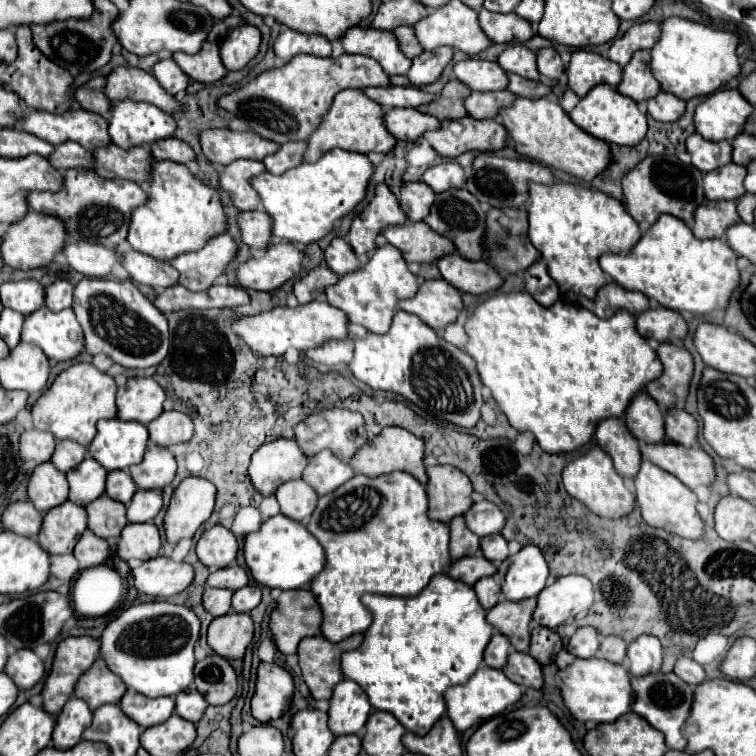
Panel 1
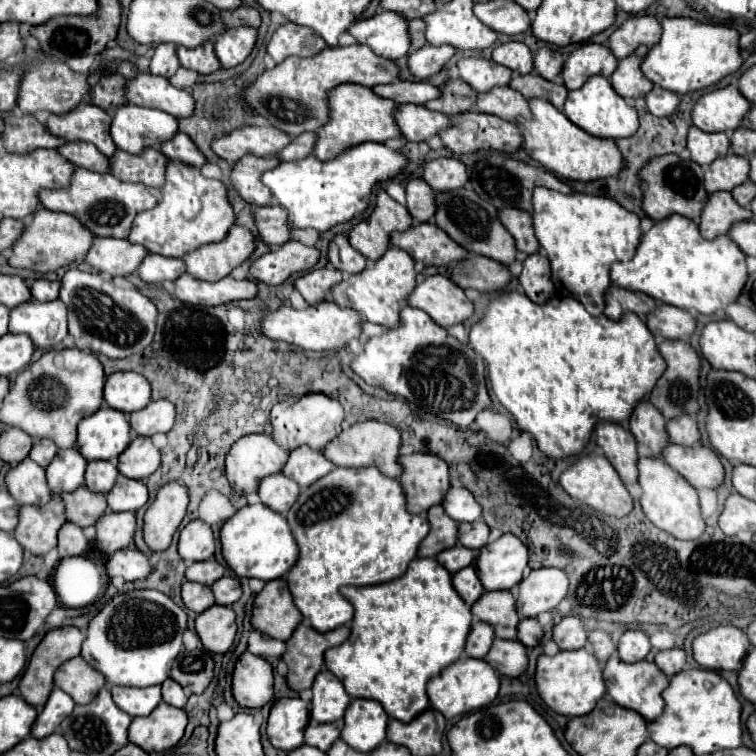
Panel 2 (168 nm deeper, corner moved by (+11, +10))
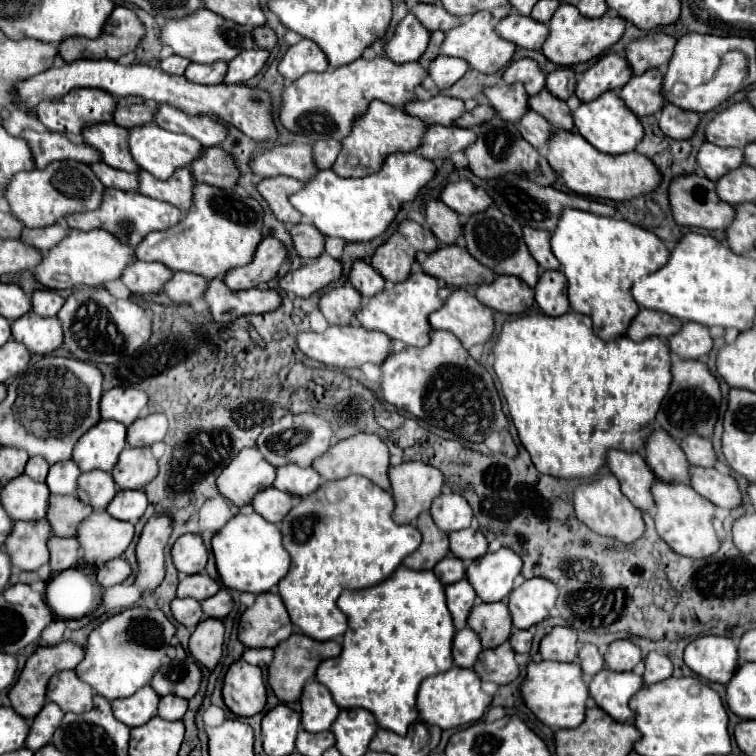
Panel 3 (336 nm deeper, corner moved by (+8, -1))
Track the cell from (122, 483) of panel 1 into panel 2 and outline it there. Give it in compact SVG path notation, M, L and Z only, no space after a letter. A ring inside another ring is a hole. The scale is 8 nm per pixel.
M97 460L97 462L89 462L87 464L87 488L93 492L109 492L117 480L117 466L115 462L105 462L105 460Z

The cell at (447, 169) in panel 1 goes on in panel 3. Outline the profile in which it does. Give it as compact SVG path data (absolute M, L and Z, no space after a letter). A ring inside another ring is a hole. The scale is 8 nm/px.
M466 179L448 183L442 189L440 199L460 215L474 215L476 211L484 211L484 207L488 207L492 203L490 195L484 189L474 187Z

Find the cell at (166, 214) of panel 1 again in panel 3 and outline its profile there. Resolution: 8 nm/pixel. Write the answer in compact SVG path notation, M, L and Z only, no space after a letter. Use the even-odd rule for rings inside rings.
M196 183L192 207L186 215L182 215L180 223L166 231L152 231L144 237L144 241L136 247L136 257L140 261L158 261L172 271L188 271L198 273L206 279L222 277L224 271L232 267L242 267L252 261L256 251L256 243L262 239L262 207L256 199L242 199L224 189ZM258 213L258 225L256 225Z

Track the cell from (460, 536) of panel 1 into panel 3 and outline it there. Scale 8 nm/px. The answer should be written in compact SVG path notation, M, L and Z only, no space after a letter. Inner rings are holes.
M428 511L420 515L418 531L422 533L422 545L404 559L404 565L410 569L434 569L434 565L450 553L448 533L436 527Z

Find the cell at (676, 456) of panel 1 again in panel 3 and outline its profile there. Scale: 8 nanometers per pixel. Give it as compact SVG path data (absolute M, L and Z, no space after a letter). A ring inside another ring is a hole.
M690 465L690 485L716 507L734 509L742 503L742 495L732 475L724 475L714 467Z

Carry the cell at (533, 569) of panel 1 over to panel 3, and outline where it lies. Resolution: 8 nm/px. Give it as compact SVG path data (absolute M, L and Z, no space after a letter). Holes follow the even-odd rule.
M502 547L496 553L488 553L476 561L472 561L466 569L466 579L472 583L480 601L494 603L494 601L506 601L508 599L510 591L514 589L514 579L520 575L520 571L522 571L520 555L516 555L508 547Z

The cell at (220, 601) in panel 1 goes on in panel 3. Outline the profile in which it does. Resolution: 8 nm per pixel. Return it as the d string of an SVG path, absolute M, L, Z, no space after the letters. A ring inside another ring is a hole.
M176 597L170 607L172 607L172 615L176 617L176 621L180 621L182 625L186 625L190 629L194 629L204 619L204 611L202 611L200 601L196 601L192 597L186 597L186 599Z

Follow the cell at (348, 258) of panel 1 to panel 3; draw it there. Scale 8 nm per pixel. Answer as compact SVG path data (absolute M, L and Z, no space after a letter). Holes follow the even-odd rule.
M356 259L350 273L348 273L348 281L360 291L362 297L368 295L376 295L384 289L384 277L370 267L370 263L366 263L364 259Z

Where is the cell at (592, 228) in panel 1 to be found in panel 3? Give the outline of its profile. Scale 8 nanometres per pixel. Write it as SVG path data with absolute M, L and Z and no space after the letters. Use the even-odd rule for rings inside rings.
M580 209L562 211L558 225L552 231L550 245L560 261L560 271L568 279L568 301L572 311L590 315L596 335L604 341L624 335L628 319L640 309L630 295L632 283L642 275L660 269L668 257L666 245L650 231L624 219L600 217Z

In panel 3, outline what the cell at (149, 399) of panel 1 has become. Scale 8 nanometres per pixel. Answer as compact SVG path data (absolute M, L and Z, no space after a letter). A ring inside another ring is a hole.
M114 387L104 391L100 401L100 421L134 423L146 409L148 393L136 387Z

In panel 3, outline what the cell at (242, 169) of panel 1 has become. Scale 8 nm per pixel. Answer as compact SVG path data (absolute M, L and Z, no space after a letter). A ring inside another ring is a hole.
M284 175L264 177L262 181L256 183L256 191L270 205L270 211L274 213L274 217L286 225L300 221L300 213L296 213L294 207L288 203L288 195L296 193L300 187L302 187L300 181Z

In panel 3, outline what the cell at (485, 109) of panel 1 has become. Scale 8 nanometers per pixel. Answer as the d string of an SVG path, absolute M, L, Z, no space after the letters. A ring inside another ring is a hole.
M526 111L526 113L522 115L522 119L516 123L516 129L520 131L520 135L522 135L528 143L532 143L536 149L544 151L546 141L548 141L550 131L552 131L552 125L550 125L544 117L536 115L534 111Z

